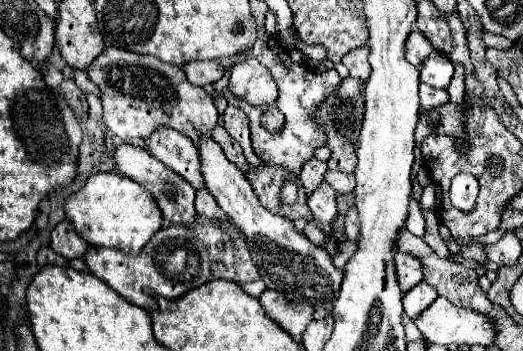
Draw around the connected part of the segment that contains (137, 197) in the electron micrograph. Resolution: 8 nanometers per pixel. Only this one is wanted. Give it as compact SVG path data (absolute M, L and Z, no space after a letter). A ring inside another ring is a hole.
M117 172L91 174L85 186L63 202L67 220L89 246L109 246L123 254L137 254L161 228L163 216L155 200L137 182Z

